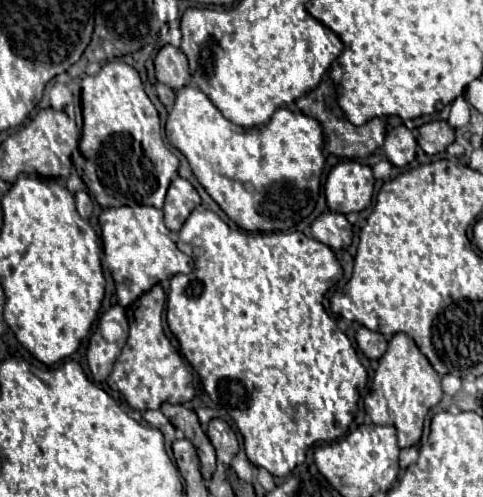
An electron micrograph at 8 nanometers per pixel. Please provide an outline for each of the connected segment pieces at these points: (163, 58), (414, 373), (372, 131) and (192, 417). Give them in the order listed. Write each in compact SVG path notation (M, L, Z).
M164 45L156 59L156 79L172 89L180 89L190 83L190 71L188 71L188 59L186 55L172 45Z
M396 333L384 357L380 359L380 365L374 373L370 393L364 397L364 407L370 419L376 425L394 425L398 429L398 445L400 447L412 447L422 437L422 425L426 413L438 405L442 399L442 387L440 387L440 375L432 369L430 361L416 349L416 343L404 335Z
M324 77L316 89L312 89L304 97L300 97L296 101L296 107L304 115L314 117L316 121L320 121L322 131L324 131L324 149L328 153L336 155L336 157L342 157L342 159L364 159L364 157L372 155L377 148L384 144L385 128L383 123L371 120L365 125L357 127L346 119L344 111L338 105L338 95L336 95L336 89L334 89L334 83L332 83L330 77Z
M164 403L160 411L170 419L170 423L174 427L184 431L186 439L192 441L192 445L196 447L198 457L200 457L202 477L206 481L210 481L210 477L216 469L216 453L214 453L214 447L212 447L210 439L206 437L206 433L200 427L196 413L192 409L186 409L183 405L170 405L170 403Z

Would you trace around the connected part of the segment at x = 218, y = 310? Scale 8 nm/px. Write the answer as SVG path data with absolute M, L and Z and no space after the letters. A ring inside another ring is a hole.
M201 205L190 213L186 223L182 225L182 229L178 233L178 249L194 259L194 271L190 275L174 275L170 279L166 301L168 327L174 333L174 337L178 339L182 355L188 359L188 363L200 375L204 391L210 395L210 399L214 403L224 407L226 413L230 415L230 419L236 423L236 428L244 437L244 449L246 449L250 463L254 463L256 467L268 469L274 477L284 477L296 465L304 463L308 447L312 447L314 443L340 439L348 431L348 425L352 423L354 413L356 413L360 393L367 385L368 374L358 359L356 349L352 347L350 339L338 329L335 318L328 314L322 306L326 291L342 279L342 267L336 261L330 247L326 247L324 243L320 243L312 237L306 237L300 231L294 231L294 233L250 233L244 230L230 229L214 211L208 211Z

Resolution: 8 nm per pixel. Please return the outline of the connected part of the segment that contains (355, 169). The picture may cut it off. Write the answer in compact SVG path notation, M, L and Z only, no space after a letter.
M358 161L338 163L326 177L324 193L328 207L336 213L362 211L370 205L374 191L374 177L368 165Z

